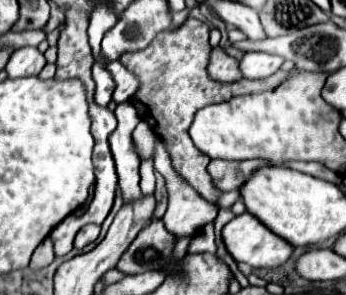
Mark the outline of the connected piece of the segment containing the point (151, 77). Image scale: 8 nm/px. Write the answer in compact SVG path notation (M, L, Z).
M188 18L178 30L172 32L160 32L148 48L132 54L124 54L120 62L140 76L140 90L130 100L140 118L144 118L152 130L166 142L166 148L172 158L174 170L210 204L218 204L222 190L216 190L216 184L212 182L212 176L208 174L208 162L210 158L204 158L204 154L194 146L188 128L194 120L194 114L214 102L224 102L242 94L256 94L274 90L280 86L280 82L288 80L290 72L276 72L272 78L266 80L246 80L232 84L220 84L208 76L208 60L212 46L208 44L208 26L204 22L198 22L194 18Z

